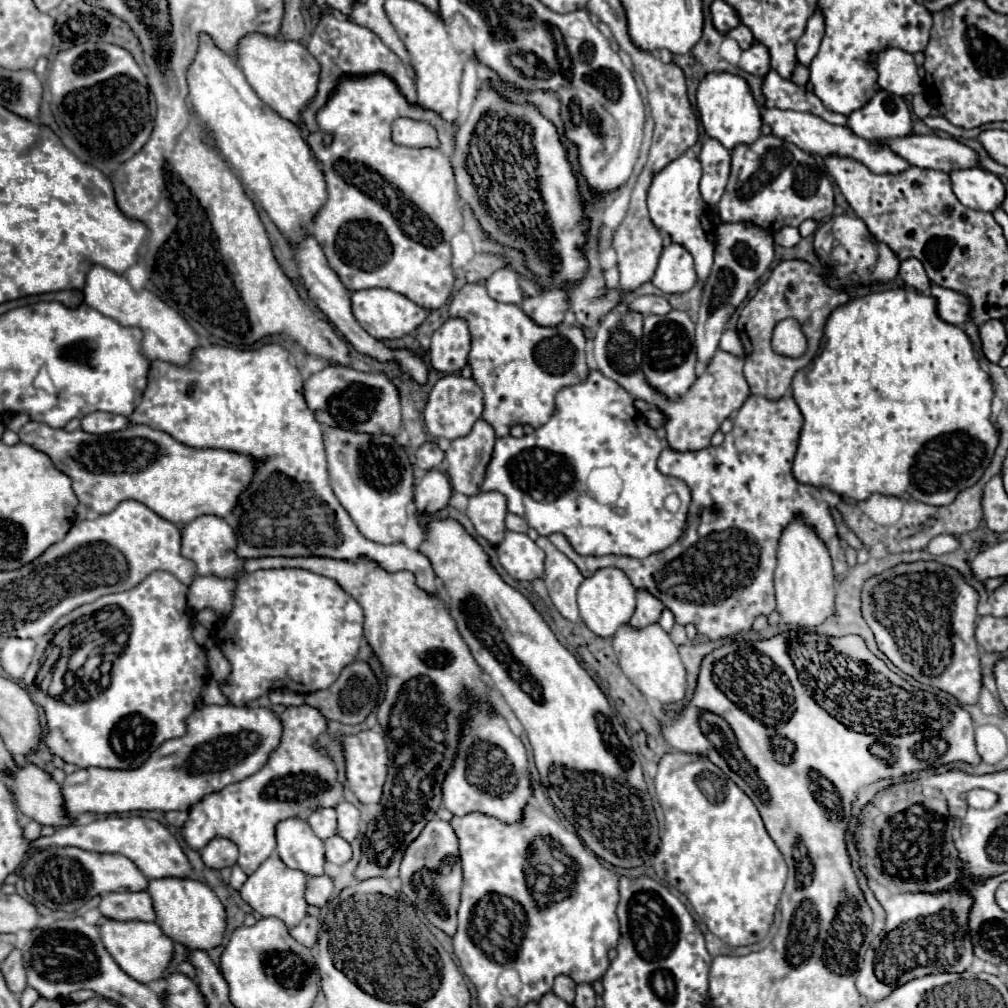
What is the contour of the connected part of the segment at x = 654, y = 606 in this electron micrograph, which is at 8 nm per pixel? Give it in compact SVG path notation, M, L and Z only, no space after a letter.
M639 588L637 590L637 608L635 608L635 614L631 616L631 626L643 628L647 624L657 622L661 616L661 610L663 610L661 600L657 600L653 594L645 592L645 588Z

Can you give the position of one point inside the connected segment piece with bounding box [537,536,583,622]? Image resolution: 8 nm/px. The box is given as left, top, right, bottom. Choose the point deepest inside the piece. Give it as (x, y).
(562, 577)

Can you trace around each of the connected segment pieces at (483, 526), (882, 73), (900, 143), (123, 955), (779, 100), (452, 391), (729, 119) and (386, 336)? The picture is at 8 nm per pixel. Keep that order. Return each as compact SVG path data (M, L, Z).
M477 492L469 496L469 504L465 508L473 528L479 536L483 536L491 544L499 544L505 534L505 514L507 500L499 492Z
M887 48L877 54L879 86L897 96L909 96L923 92L921 78L917 74L915 60L909 52L899 48Z
M913 134L905 138L887 140L887 144L895 154L903 156L909 164L919 168L933 168L947 174L961 168L981 168L977 152L955 138Z
M107 918L101 926L101 940L109 950L109 954L113 956L113 960L119 964L119 968L125 974L129 974L133 980L143 984L151 980L159 980L167 970L175 952L173 940L169 940L169 936L165 936L155 922L141 922L141 920L123 922L123 920Z
M773 70L763 80L763 92L771 106L789 108L789 110L805 110L823 118L829 124L847 124L845 114L831 112L813 92L807 92L803 86L797 86L791 80L783 80Z
M451 374L451 376L443 376L433 386L433 390L429 394L429 402L427 402L425 412L423 412L423 418L425 418L427 434L431 434L435 438L455 440L455 438L469 434L475 420L481 418L481 412L483 412L483 392L475 384L475 380Z
M729 72L707 74L697 90L697 106L705 132L711 138L719 140L729 150L733 150L737 144L753 144L761 136L761 126L763 126L761 110L755 104L747 80L739 74L729 74Z
M367 288L367 290L357 290L351 294L351 310L357 322L377 340L393 340L401 338L409 332L413 332L417 326L423 324L427 318L427 310L405 298L403 294L397 294L393 290L383 290L383 288Z

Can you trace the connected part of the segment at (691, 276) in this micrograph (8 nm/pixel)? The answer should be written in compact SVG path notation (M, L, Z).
M669 244L659 258L659 266L651 282L665 294L681 294L691 290L697 282L697 272L689 250L681 248L681 244Z

